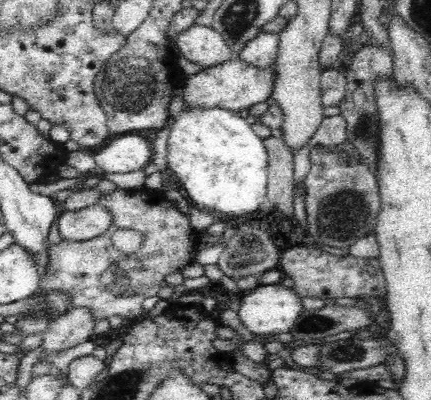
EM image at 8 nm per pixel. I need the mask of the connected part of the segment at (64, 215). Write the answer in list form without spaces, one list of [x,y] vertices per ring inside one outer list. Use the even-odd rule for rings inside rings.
[[[99,203],[75,212],[60,212],[56,219],[63,240],[82,242],[100,236],[111,226],[111,214]]]

